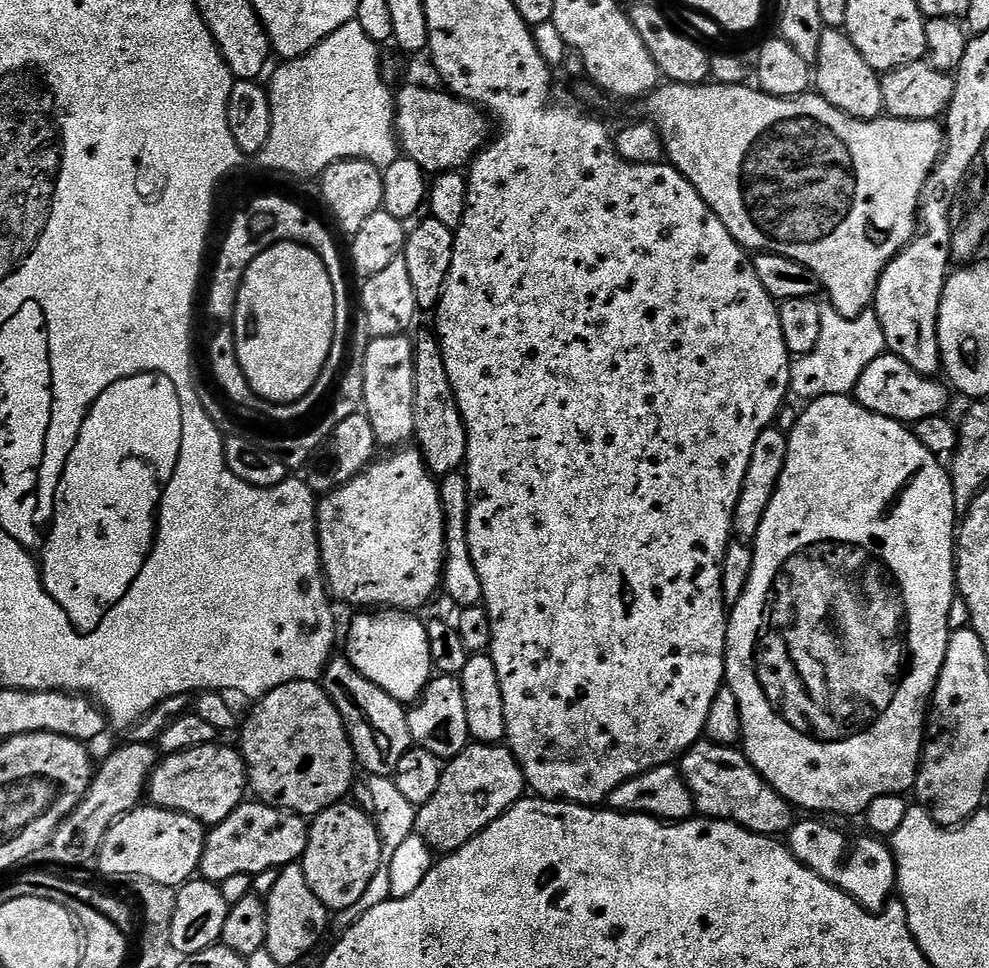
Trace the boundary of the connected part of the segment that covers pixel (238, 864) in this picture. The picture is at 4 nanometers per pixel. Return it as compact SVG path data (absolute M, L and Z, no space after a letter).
M255 803L238 805L224 821L205 835L199 871L203 879L211 880L218 886L226 878L234 878L234 874L254 877L271 868L279 870L297 863L303 857L309 821L297 813L275 808L272 804Z

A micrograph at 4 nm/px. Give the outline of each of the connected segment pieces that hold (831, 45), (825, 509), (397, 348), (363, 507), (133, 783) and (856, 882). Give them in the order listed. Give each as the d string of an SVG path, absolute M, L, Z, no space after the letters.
M825 28L822 42L818 42L818 54L814 61L814 88L826 98L830 106L842 110L855 120L879 120L884 112L880 76L858 54L858 46L850 42L847 32L839 28Z
M851 395L846 396L823 396L811 401L799 413L797 422L791 432L787 433L788 453L784 469L780 475L780 481L776 487L776 493L770 498L770 506L762 518L762 526L758 526L758 534L751 545L752 569L750 578L746 582L746 590L742 598L738 598L736 604L731 605L728 616L728 637L726 638L726 650L724 651L724 674L726 686L738 698L738 710L740 711L740 734L742 737L742 751L747 756L750 763L756 767L756 773L770 787L776 791L783 800L797 809L805 808L805 813L820 814L816 812L837 812L840 816L852 816L863 813L864 809L874 802L874 798L882 798L886 794L908 794L915 789L916 772L920 768L920 754L924 750L924 734L926 731L926 702L931 701L932 692L936 689L936 683L940 677L940 671L946 658L946 646L948 645L948 615L950 606L956 591L956 566L954 563L954 537L958 532L958 515L955 510L954 492L949 477L949 469L935 456L922 442L918 442L915 431L911 427L905 426L899 420L891 420L885 416L874 414L866 410Z
M378 336L367 341L364 361L360 364L360 392L364 395L362 411L374 428L377 445L392 450L413 439L414 430L414 352L413 337Z
M396 450L391 454L384 454L388 456L382 457L383 455L381 455L379 458L373 459L372 463L361 470L353 480L334 489L333 492L321 495L316 506L316 538L320 542L320 563L326 587L335 599L337 596L338 599L345 600L348 604L361 604L360 608L364 610L372 610L377 606L384 610L416 610L414 608L422 607L435 592L439 593L442 588L446 529L444 527L444 511L440 502L440 486L425 466L424 457L420 455L419 451L404 451L408 450Z
M124 742L104 760L104 765L95 769L92 785L79 805L56 828L44 849L43 859L53 860L64 868L76 868L79 864L88 864L100 855L104 835L113 823L141 803L145 795L152 771L158 763L158 752L152 744L133 744Z
M804 818L801 822L793 823L791 832L787 833L786 844L793 856L805 864L814 874L818 874L826 882L830 882L838 890L842 890L848 896L853 896L861 908L873 914L883 910L888 901L893 899L896 892L896 863L892 860L892 849L883 839L871 834L864 836L847 836L844 832L839 832L836 828L831 828L828 824L819 824L819 819Z

